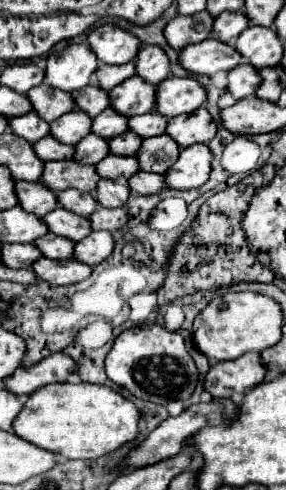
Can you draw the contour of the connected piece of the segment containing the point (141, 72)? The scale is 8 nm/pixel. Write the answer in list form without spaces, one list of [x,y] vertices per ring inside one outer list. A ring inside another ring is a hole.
[[[156,45],[140,47],[138,55],[134,59],[134,65],[136,65],[136,75],[142,77],[150,85],[158,85],[170,73],[166,53]]]

